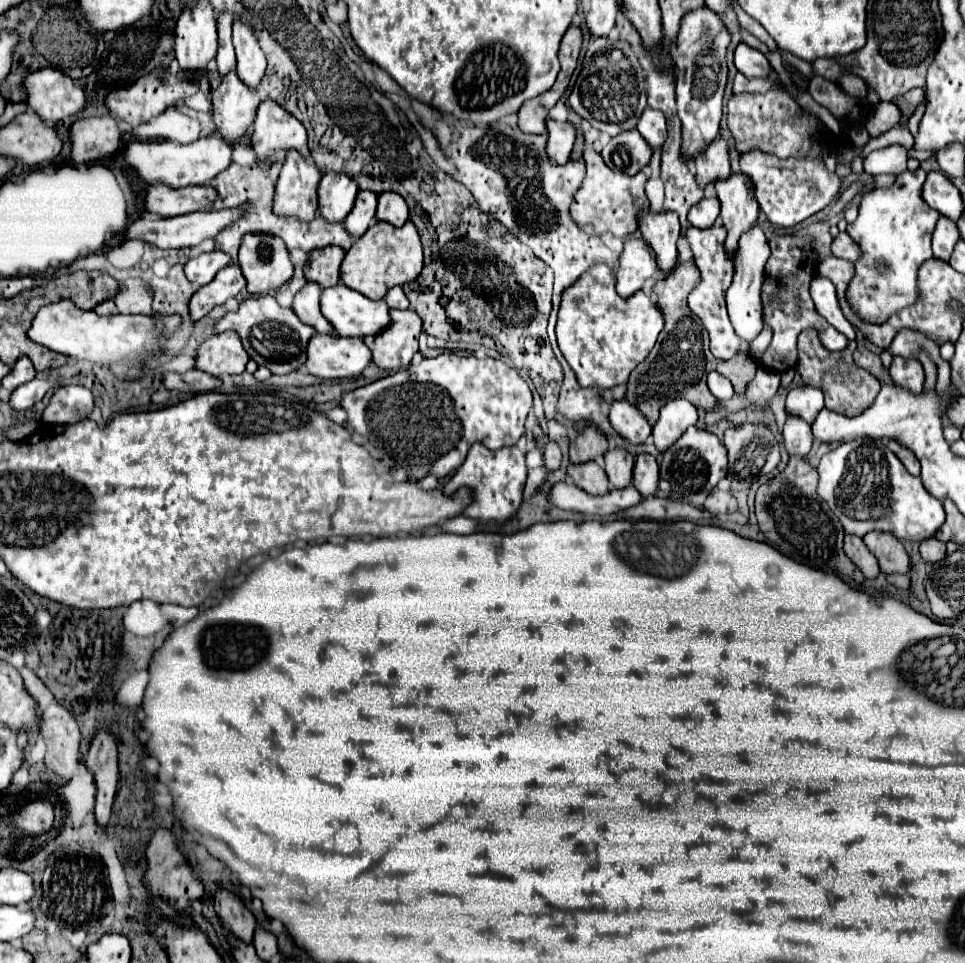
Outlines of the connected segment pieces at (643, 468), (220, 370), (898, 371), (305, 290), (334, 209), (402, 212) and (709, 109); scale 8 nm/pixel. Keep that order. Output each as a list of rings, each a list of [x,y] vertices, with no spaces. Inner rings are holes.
[[[639,454],[633,470],[633,486],[639,490],[643,498],[655,496],[659,484],[659,464],[651,454]]]
[[[237,332],[215,334],[205,340],[197,352],[197,368],[211,376],[241,374],[247,362],[249,354],[245,352]]]
[[[895,356],[889,374],[891,374],[893,384],[907,388],[913,394],[919,394],[923,390],[925,374],[923,374],[923,366],[919,360],[905,360],[905,358]]]
[[[307,282],[293,300],[293,310],[299,316],[301,322],[313,326],[319,334],[327,334],[333,326],[331,322],[321,314],[319,310],[319,296],[321,296],[323,288],[317,286],[317,282]]]
[[[337,172],[323,174],[317,190],[319,214],[325,218],[325,222],[343,222],[353,208],[357,192],[359,188],[349,176]]]
[[[383,192],[383,194],[379,194],[377,202],[379,204],[377,204],[375,218],[379,222],[387,222],[387,224],[391,224],[395,228],[401,228],[407,222],[409,210],[407,210],[405,200],[399,194],[395,194],[395,192]]]
[[[701,8],[683,18],[673,60],[677,66],[677,114],[681,118],[681,150],[685,158],[701,154],[701,150],[705,150],[719,132],[723,88],[727,82],[727,44],[729,32],[713,10]]]

